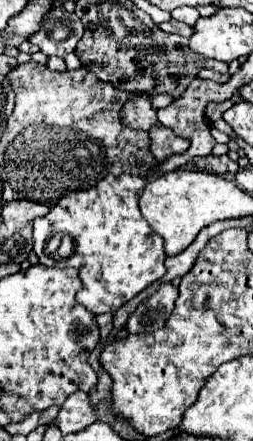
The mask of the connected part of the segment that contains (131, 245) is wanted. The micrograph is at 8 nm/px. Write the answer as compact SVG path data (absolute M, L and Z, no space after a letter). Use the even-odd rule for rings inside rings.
M122 175L122 177L104 177L96 187L90 187L86 191L70 193L62 201L58 201L56 207L46 217L34 219L34 253L38 255L42 265L54 267L54 261L64 261L64 267L74 267L80 273L82 289L76 293L78 301L90 309L92 313L114 313L120 309L126 301L136 297L140 291L150 287L154 281L158 281L164 273L164 245L162 239L150 229L146 219L140 215L138 199L146 187L146 177L134 177L134 175ZM64 239L72 239L72 253L68 257L62 257L58 253Z

